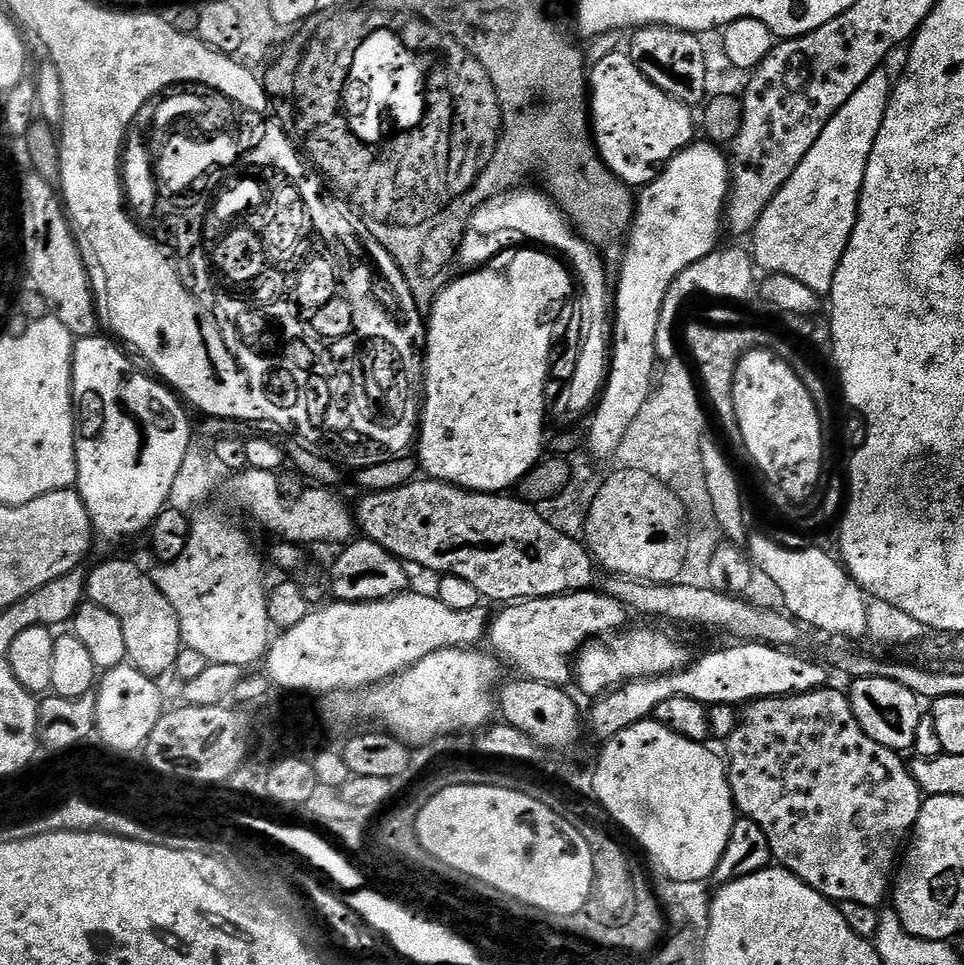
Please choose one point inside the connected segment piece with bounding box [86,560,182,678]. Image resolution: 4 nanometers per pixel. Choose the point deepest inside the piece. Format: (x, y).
(150, 625)

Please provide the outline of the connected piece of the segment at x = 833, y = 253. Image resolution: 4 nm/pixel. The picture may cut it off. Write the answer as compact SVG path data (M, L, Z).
M875 72L858 86L850 102L826 122L822 134L818 134L818 142L798 162L798 170L790 174L786 186L762 210L758 226L750 233L751 257L761 273L790 274L790 278L798 278L798 282L810 286L821 298L831 293L834 274L856 225L870 150L874 150L894 87L886 72Z

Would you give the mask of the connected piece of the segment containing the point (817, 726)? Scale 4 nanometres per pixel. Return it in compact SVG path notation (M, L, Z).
M825 686L813 692L803 692L797 696L775 696L774 698L762 698L752 700L743 705L736 721L736 728L728 735L726 747L726 767L728 769L728 781L732 791L732 801L736 804L737 813L741 817L753 820L758 826L762 826L762 834L766 834L766 842L770 842L772 859L779 867L788 872L793 872L802 882L806 882L818 894L833 902L862 902L862 906L870 906L879 909L880 903L886 900L890 892L890 885L894 880L894 873L898 868L898 857L909 839L910 833L916 826L916 819L920 813L922 793L914 782L909 765L903 764L901 753L892 752L886 746L874 742L862 730L858 718L854 718L852 703L847 695L833 686Z

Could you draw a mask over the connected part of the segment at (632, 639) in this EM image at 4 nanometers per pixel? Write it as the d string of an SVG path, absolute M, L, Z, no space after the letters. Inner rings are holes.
M636 628L633 632L621 630L603 638L589 640L574 657L574 684L577 684L586 695L599 698L609 690L623 686L634 680L649 680L651 676L665 676L671 672L678 672L688 667L690 655L672 636L659 632L656 628Z

